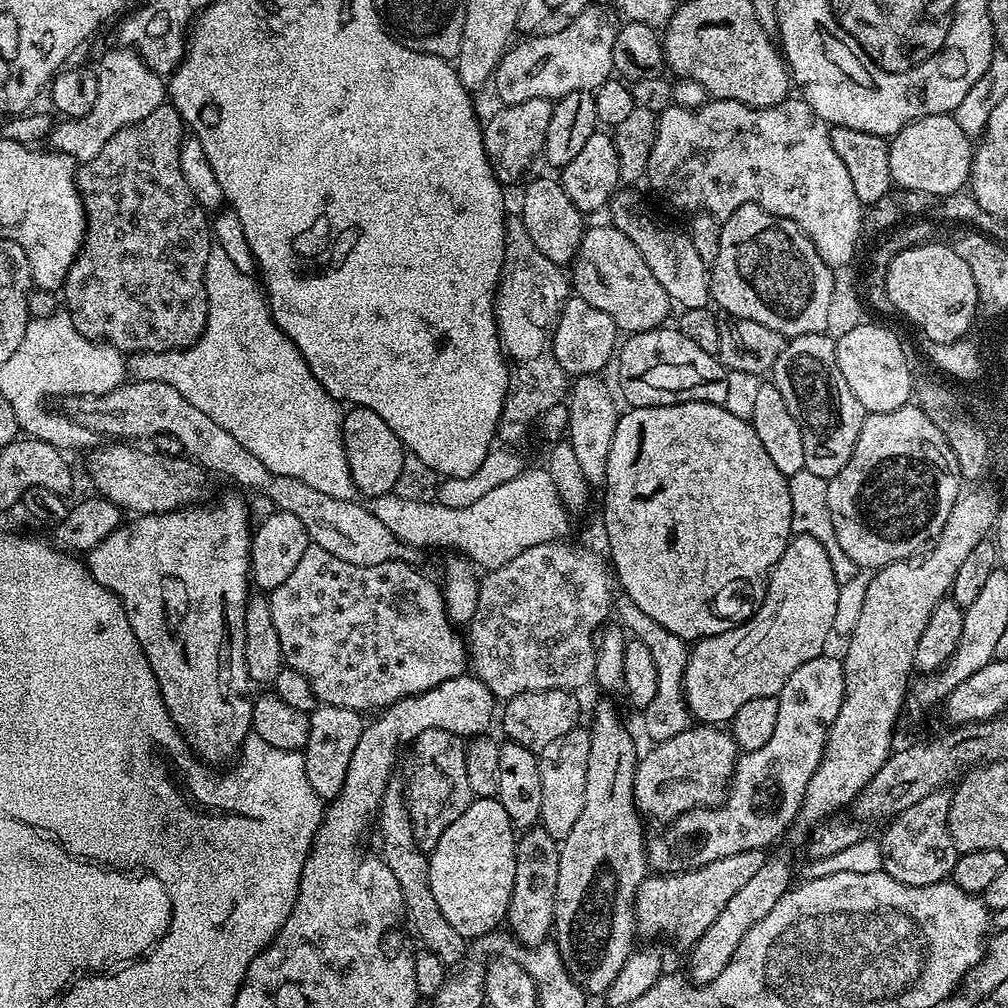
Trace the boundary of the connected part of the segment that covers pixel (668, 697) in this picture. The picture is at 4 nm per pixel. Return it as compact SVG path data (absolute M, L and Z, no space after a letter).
M637 615L635 639L650 646L650 654L654 654L654 666L658 666L658 694L654 694L654 702L646 710L648 716L649 741L659 742L666 738L674 738L674 734L682 734L690 726L688 704L684 700L684 671L688 661L689 645L678 634L670 634L666 626L658 626L654 618Z

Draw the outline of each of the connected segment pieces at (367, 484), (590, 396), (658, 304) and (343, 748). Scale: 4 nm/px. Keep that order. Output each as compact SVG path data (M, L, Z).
M349 407L344 412L344 453L350 474L354 478L354 486L362 497L375 498L386 496L392 492L394 482L398 482L398 473L402 470L402 462L406 449L399 438L369 408Z
M599 375L577 376L571 381L570 391L566 396L569 408L569 424L566 433L567 443L574 446L574 454L578 457L578 466L582 466L582 474L589 485L603 485L607 476L607 462L610 458L610 444L614 442L616 423L621 413L616 412L616 400L612 392L600 381Z
M612 224L587 227L570 270L575 295L609 314L617 329L626 334L661 327L674 303L654 277L644 256L622 231Z
M320 704L312 709L308 721L308 741L302 750L306 778L314 793L324 802L330 802L342 790L342 782L346 782L346 770L350 770L350 758L354 755L354 746L358 746L358 738L362 738L366 720L361 713L349 708Z

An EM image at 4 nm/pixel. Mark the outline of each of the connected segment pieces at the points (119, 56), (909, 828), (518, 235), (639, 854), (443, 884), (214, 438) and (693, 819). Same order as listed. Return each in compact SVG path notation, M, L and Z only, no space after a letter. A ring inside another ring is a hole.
M116 46L113 52L106 53L100 60L96 77L98 102L94 102L94 110L77 120L61 119L50 133L51 147L77 162L94 159L118 130L146 118L146 114L154 114L154 110L166 102L165 77L148 68L131 48Z
M951 791L931 792L922 802L914 802L910 810L902 810L902 814L892 817L884 836L879 837L882 868L887 876L910 886L943 884L951 877L958 855L948 825L951 805Z
M512 214L504 222L504 271L500 285L496 288L496 333L500 335L500 346L509 363L508 386L511 389L500 415L498 436L505 445L520 446L528 436L528 427L539 421L544 412L563 401L566 396L566 373L564 367L554 358L554 334L558 326L558 318L564 309L564 303L570 299L570 280L561 265L550 262L538 246L534 246L534 238L530 238L530 230L526 230L519 215Z
M604 700L596 708L590 723L590 762L586 770L586 802L578 822L574 822L570 834L559 841L558 882L554 942L564 959L564 965L572 975L572 981L580 985L589 997L603 997L618 978L626 958L634 951L632 939L637 939L636 892L644 877L649 875L650 865L646 851L646 831L640 823L642 817L636 810L634 778L638 763L638 751L626 725L620 721L620 712Z
M476 798L446 826L446 834L430 850L430 890L434 890L438 910L442 910L446 922L458 934L465 938L484 936L505 923L514 890L517 839L506 810L502 810L502 802L495 798Z
M129 379L106 394L72 398L67 401L67 404L69 408L67 411L77 424L81 424L83 428L89 428L94 434L100 435L101 432L104 438L119 438L124 442L144 442L140 440L146 439L147 436L149 438L157 436L178 438L178 442L182 442L184 447L185 457L191 458L209 473L217 472L218 475L225 476L226 479L233 480L244 488L253 488L254 491L261 492L272 503L272 506L294 514L306 528L309 541L317 548L330 550L330 554L334 554L334 558L342 558L342 562L354 562L354 566L378 566L382 562L391 560L415 561L417 549L410 544L404 544L397 536L390 534L390 530L386 530L386 526L378 522L378 518L369 507L364 505L363 508L362 505L356 504L355 499L339 500L330 494L322 494L322 490L314 490L306 486L306 482L296 478L275 476L266 470L266 466L262 466L262 462L258 462L258 458L254 458L246 450L246 446L242 446L242 442L238 442L238 438L234 438L234 434L226 434L226 430L222 430L222 426L218 426L218 422L214 422L210 414L202 414L198 406L190 406L190 402L186 402L186 398L182 398L182 394L174 390L174 386L166 386L166 382Z
M821 654L814 657L810 662L802 662L802 666L798 666L798 670L794 670L794 674L790 674L786 686L782 686L780 695L776 697L778 718L774 726L774 734L770 734L770 742L766 742L766 746L762 746L758 750L743 753L739 757L738 764L741 769L756 769L752 772L753 777L737 775L731 781L724 797L724 804L730 804L731 798L732 812L728 812L728 810L719 812L718 810L718 814L712 814L712 808L695 808L689 812L683 812L679 818L671 821L674 826L678 826L678 823L680 823L680 828L684 824L688 824L688 828L690 826L692 828L704 828L706 834L712 834L712 830L718 828L718 822L730 820L730 836L724 834L726 838L706 844L702 858L708 864L710 858L714 858L714 854L718 858L724 858L724 854L736 854L736 850L745 852L755 848L767 849L767 844L774 843L779 836L781 839L787 833L788 827L794 822L794 818L802 806L806 786L810 786L810 778L814 778L814 770L818 770L818 762L822 762L822 754L828 741L828 728L831 727L834 718L838 718L838 710L844 701L843 663L837 657L835 660L834 657L828 655Z

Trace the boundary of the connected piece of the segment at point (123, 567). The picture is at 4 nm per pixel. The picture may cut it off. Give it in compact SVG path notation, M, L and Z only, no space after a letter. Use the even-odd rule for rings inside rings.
M224 496L217 504L209 508L204 506L181 506L171 512L149 512L137 515L129 522L121 523L119 528L107 536L98 546L94 546L86 554L88 574L101 584L106 590L113 592L120 600L120 604L129 620L130 630L139 648L144 653L149 666L152 668L153 676L161 690L166 710L170 718L183 733L187 747L191 748L197 757L210 760L216 764L224 764L232 755L234 757L241 751L241 744L252 732L252 701L253 693L248 693L250 681L246 670L246 654L244 653L244 619L250 599L250 573L251 564L251 542L253 536L253 525L248 525L248 508L240 496Z

